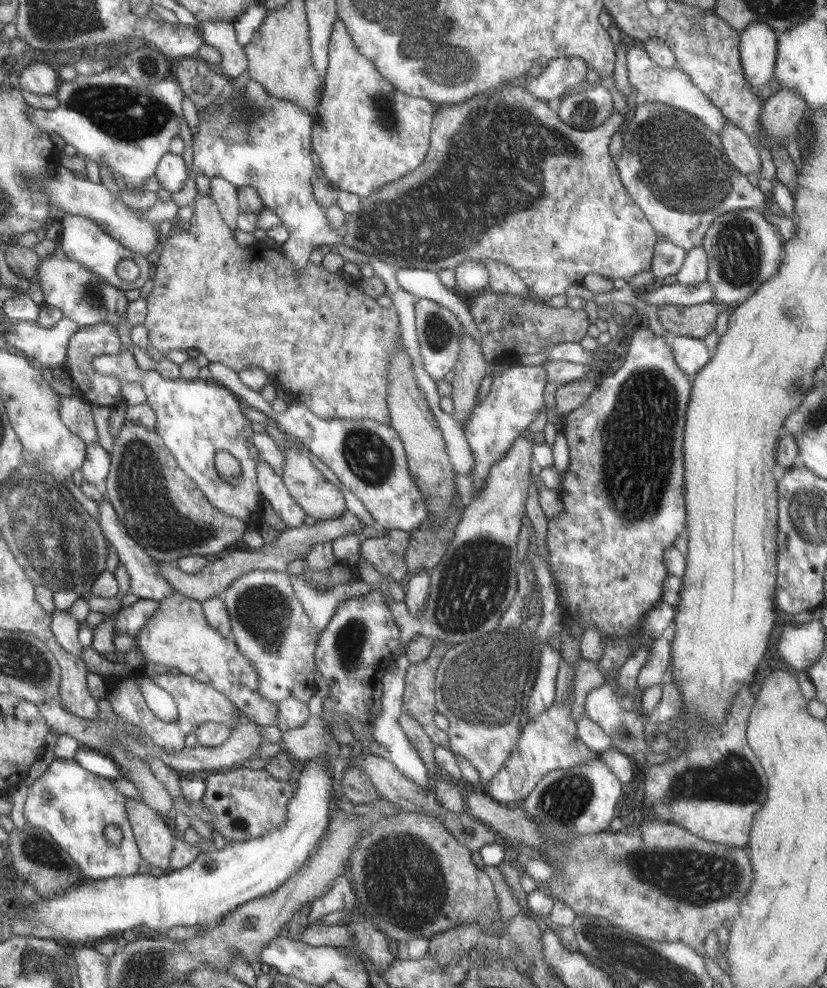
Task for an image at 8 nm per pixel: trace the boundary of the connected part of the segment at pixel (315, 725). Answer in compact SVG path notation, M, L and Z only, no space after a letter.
M312 711L304 726L284 730L281 736L284 751L300 763L325 755L326 751L338 756L341 744L336 741L330 727L320 714Z

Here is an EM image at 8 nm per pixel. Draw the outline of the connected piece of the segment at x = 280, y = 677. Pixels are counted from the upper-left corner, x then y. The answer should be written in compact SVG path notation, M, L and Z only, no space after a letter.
M253 571L245 573L229 585L229 590L222 594L225 607L229 609L232 620L231 636L242 653L257 669L260 676L260 691L264 699L280 703L284 699L295 698L306 705L312 701L318 686L315 683L316 648L320 638L318 629L305 611L301 600L294 592L293 584L286 571Z

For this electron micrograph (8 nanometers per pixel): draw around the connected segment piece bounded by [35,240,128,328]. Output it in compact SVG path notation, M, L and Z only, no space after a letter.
M56 240L56 250L53 255L42 259L39 263L42 268L35 280L44 293L44 301L59 308L64 317L77 322L80 327L112 323L116 328L124 320L124 311L128 304L124 290L104 282L85 266L70 260Z

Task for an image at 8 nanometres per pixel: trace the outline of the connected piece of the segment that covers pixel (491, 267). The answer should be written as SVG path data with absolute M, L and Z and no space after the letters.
M494 259L482 260L489 274L488 289L494 293L504 293L528 299L528 287L524 279L507 264Z

